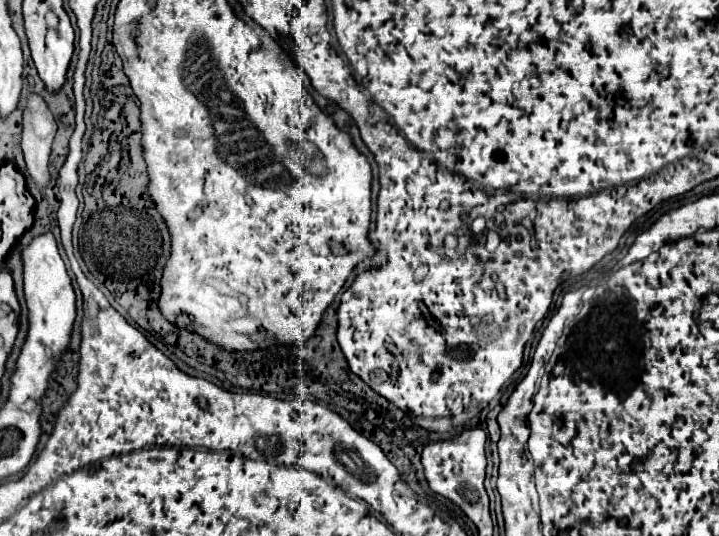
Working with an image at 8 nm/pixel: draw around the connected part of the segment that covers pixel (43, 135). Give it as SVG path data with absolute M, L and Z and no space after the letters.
M29 93L27 105L23 109L21 127L23 127L21 149L25 155L27 171L35 179L39 189L43 189L51 181L47 165L49 165L49 153L57 131L57 123L41 95Z

